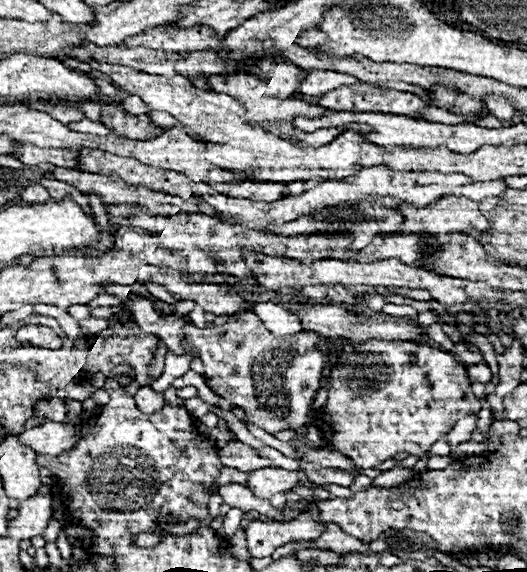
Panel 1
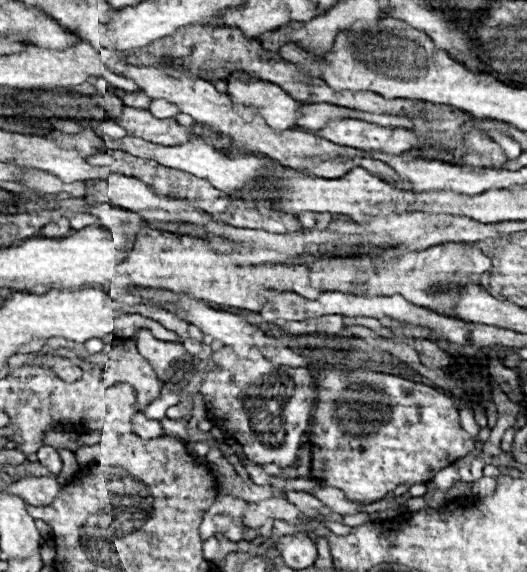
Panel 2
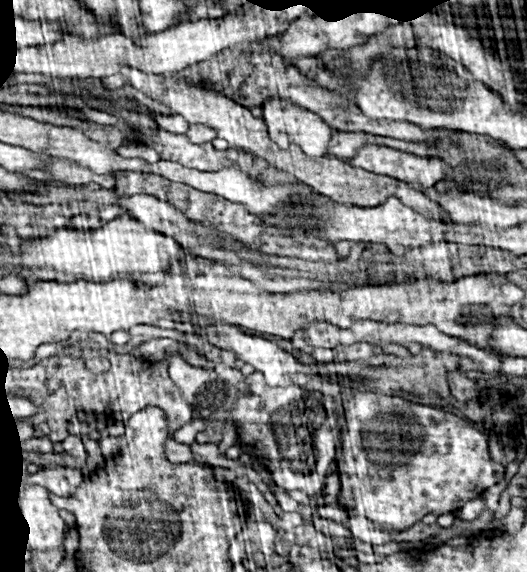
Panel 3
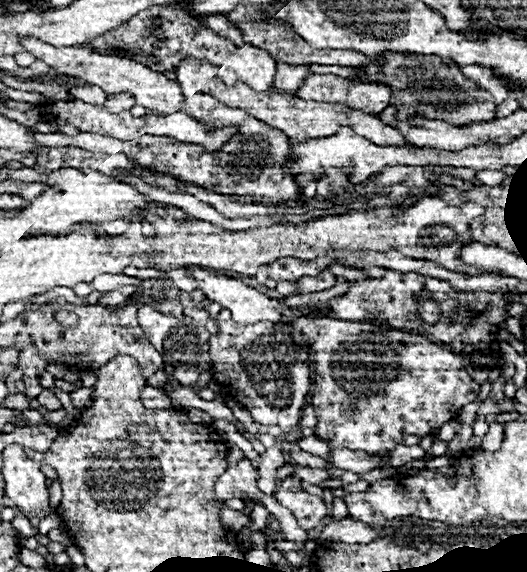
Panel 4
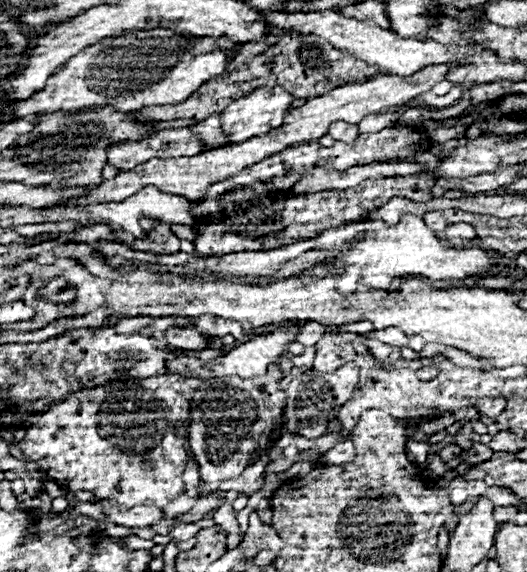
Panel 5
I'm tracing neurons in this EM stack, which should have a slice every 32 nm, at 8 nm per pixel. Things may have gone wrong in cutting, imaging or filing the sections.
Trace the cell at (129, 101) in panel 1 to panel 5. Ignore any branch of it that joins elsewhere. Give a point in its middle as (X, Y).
(345, 133)

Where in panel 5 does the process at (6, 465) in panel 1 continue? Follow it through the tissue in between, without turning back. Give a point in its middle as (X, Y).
(471, 539)

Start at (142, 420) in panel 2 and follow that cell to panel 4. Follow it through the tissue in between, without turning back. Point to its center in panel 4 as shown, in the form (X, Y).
(153, 399)

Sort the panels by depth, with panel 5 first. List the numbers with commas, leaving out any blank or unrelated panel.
5, 4, 3, 2, 1

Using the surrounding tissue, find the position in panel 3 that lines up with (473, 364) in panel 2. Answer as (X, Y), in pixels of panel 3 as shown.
(503, 395)

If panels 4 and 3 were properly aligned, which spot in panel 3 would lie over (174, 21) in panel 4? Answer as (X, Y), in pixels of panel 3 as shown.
(264, 57)

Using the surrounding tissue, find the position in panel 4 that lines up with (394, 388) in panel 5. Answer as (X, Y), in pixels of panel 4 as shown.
(103, 335)

